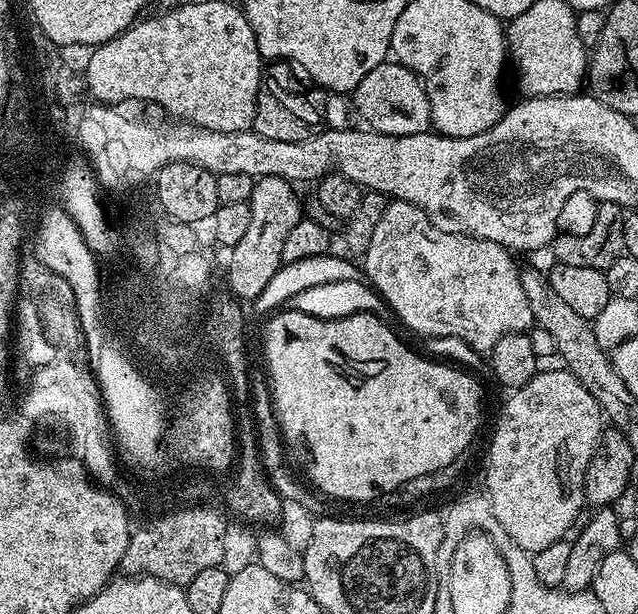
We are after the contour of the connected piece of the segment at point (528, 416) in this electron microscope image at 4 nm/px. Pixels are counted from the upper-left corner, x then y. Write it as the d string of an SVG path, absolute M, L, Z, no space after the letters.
M557 367L558 369L546 369L534 374L534 378L528 383L524 383L524 387L513 390L509 394L510 397L506 402L500 405L500 412L497 414L494 422L494 434L492 435L492 452L490 452L490 488L486 491L485 496L488 498L492 511L496 515L496 519L500 519L500 527L504 527L504 531L508 531L508 535L516 542L525 553L536 554L544 547L548 547L552 543L563 540L567 536L566 532L570 528L575 528L574 520L578 517L578 512L584 509L586 505L586 472L588 471L588 463L592 459L595 447L598 446L598 440L602 438L604 432L604 414L602 408L596 403L596 399L592 399L592 395L588 395L588 391L584 387L584 383L580 383L580 379L576 379L576 375L572 375L565 367Z

